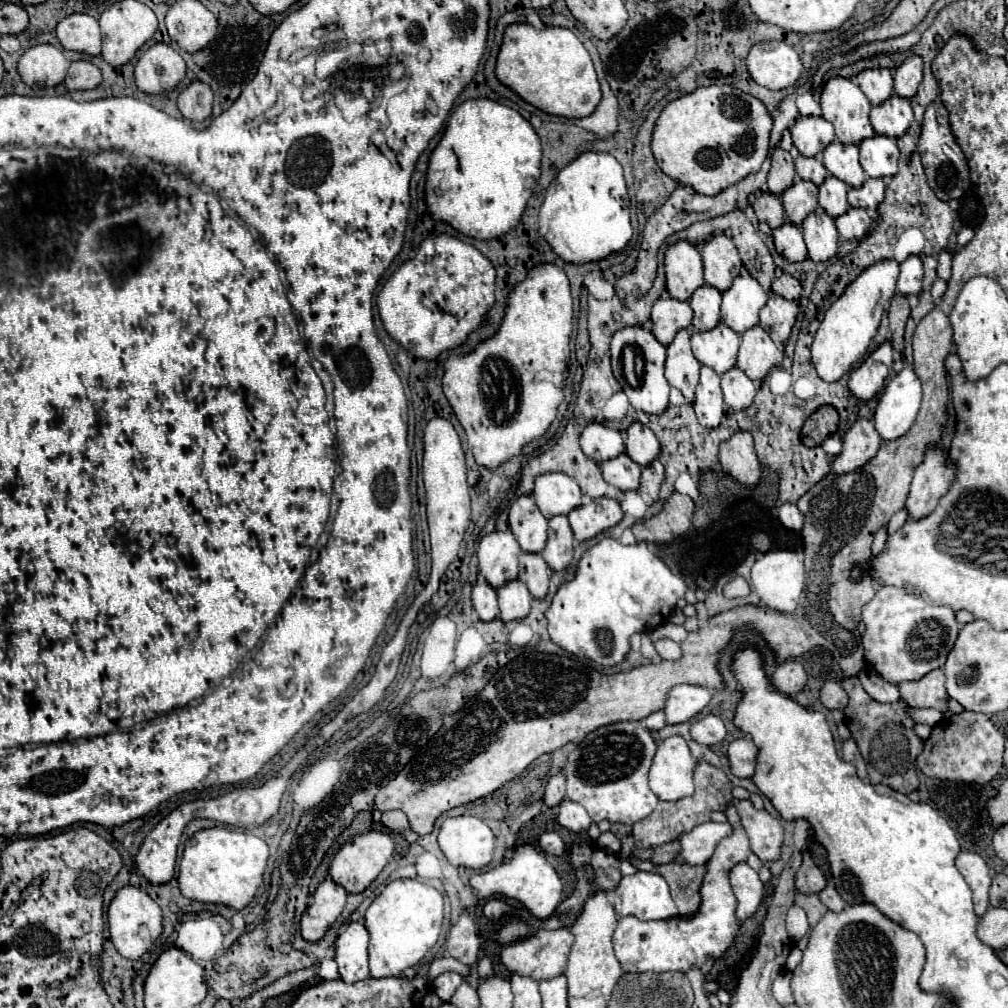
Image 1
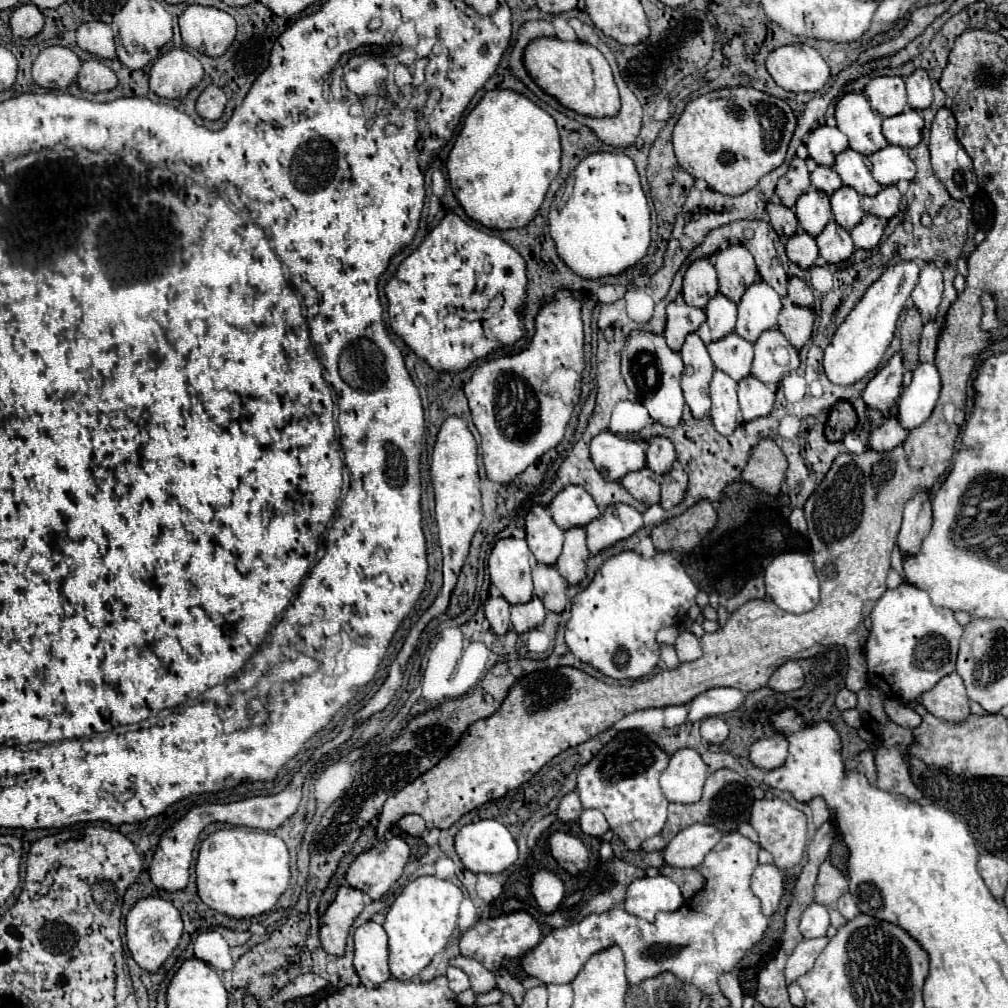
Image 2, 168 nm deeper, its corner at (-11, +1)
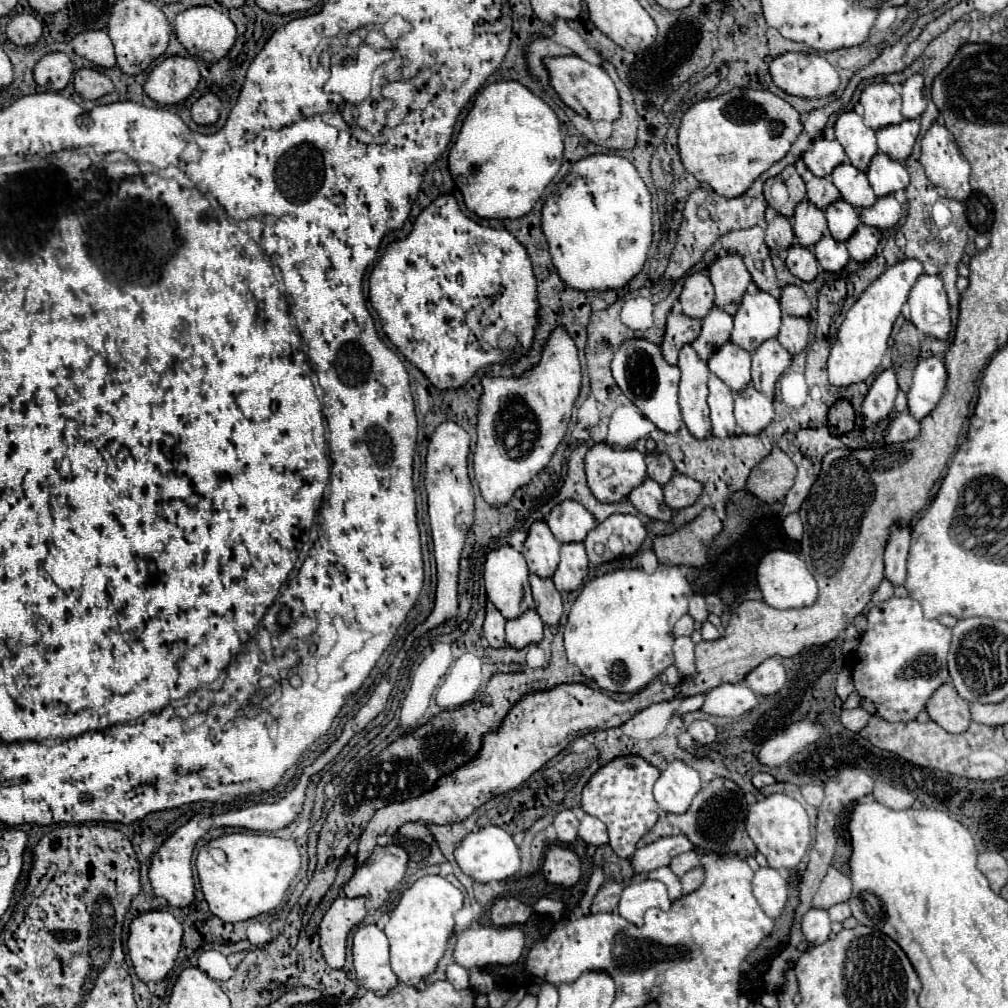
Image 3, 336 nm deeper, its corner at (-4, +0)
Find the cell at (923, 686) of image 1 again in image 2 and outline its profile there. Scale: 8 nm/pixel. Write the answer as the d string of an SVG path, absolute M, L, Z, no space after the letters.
M956 672L944 676L934 688L926 690L920 702L930 714L948 722L962 722L970 714L964 682Z

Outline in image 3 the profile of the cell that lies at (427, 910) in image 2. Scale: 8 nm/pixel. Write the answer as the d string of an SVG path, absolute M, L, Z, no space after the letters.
M441 875L421 877L401 895L401 901L397 903L397 907L389 917L389 923L385 925L385 935L391 945L391 967L401 983L417 985L421 979L427 979L437 969L441 957L445 955L449 937L453 935L453 927L455 927L453 917L461 907L463 907L463 893Z

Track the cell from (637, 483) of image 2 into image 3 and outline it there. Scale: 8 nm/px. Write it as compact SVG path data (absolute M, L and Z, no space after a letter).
M645 479L639 487L635 487L629 495L629 501L637 507L639 513L657 519L657 521L671 521L673 509L663 499L663 489L653 479Z

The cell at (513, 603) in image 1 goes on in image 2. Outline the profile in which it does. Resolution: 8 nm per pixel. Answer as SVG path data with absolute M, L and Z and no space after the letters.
M532 596L526 604L514 604L512 606L512 628L516 632L526 632L534 626L540 626L544 622L546 608L538 596Z

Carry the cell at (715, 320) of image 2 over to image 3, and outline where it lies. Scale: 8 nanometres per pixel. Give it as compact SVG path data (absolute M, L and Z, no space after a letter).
M713 307L709 315L703 319L701 335L691 343L691 347L703 361L707 361L711 353L715 353L721 345L729 341L731 329L733 329L733 317L727 315L723 309Z

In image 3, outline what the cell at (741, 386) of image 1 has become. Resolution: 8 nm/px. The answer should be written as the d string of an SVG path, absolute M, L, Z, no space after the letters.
M749 385L735 393L735 419L743 433L759 435L773 421L773 401Z

